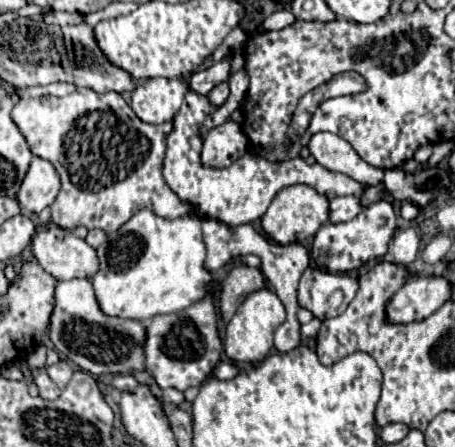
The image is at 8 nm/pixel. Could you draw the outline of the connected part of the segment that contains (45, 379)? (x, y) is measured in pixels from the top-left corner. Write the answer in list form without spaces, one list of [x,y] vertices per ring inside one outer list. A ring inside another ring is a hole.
[[[43,370],[37,372],[37,374],[33,374],[33,382],[37,384],[39,396],[41,396],[43,400],[55,400],[55,398],[61,394],[61,390],[49,380],[49,376],[47,376]]]

